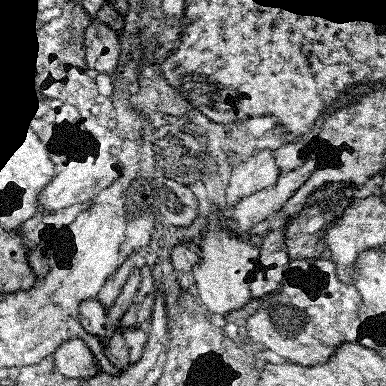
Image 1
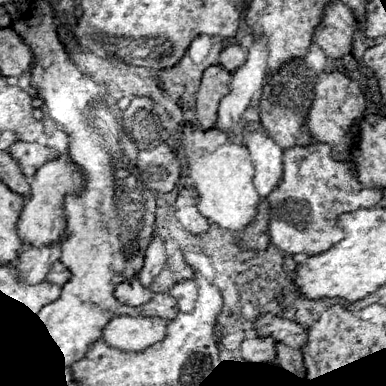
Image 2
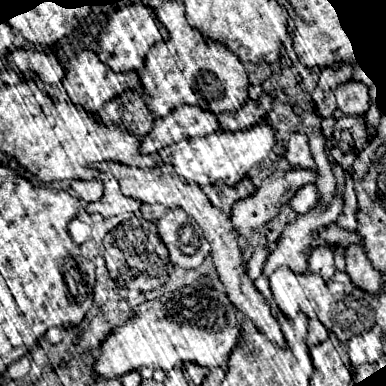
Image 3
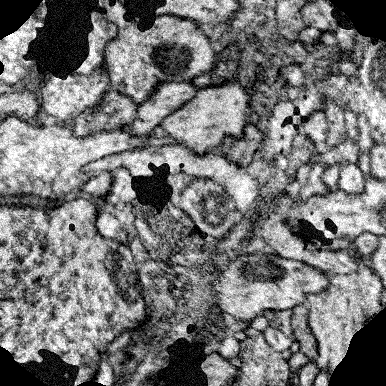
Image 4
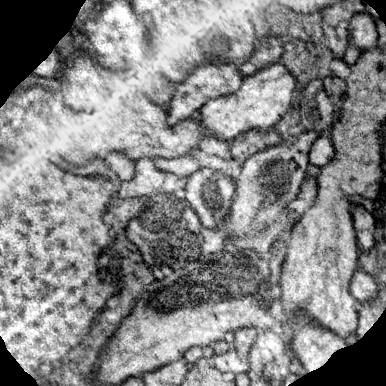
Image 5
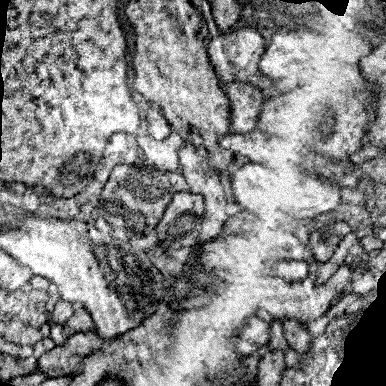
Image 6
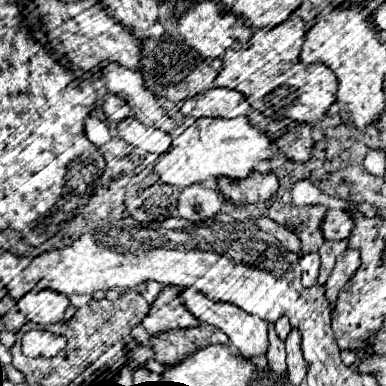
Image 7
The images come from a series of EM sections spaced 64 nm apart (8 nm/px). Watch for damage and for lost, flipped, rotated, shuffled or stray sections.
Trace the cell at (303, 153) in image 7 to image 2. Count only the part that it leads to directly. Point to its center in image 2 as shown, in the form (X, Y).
(254, 236)

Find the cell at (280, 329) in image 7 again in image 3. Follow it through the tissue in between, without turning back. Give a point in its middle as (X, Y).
(317, 333)

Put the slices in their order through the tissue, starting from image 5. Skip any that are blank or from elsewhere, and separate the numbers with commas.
5, 6, 3, 4, 1, 2, 7

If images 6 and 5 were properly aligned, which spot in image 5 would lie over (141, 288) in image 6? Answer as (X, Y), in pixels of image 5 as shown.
(247, 273)

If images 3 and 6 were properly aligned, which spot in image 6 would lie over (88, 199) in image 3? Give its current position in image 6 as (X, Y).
(146, 129)

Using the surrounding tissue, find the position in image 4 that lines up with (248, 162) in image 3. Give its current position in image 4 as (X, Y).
(245, 103)

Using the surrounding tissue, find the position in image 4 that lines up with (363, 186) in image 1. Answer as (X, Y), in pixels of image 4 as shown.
(53, 127)

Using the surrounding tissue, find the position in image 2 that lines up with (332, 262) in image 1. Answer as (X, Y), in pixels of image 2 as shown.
(323, 143)

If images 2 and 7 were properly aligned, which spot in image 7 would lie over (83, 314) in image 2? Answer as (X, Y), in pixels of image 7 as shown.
(313, 320)

